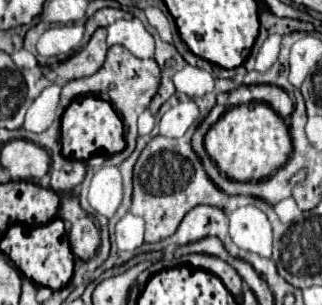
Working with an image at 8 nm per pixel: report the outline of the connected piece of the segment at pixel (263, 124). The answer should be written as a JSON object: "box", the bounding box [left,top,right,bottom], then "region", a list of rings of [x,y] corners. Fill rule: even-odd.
{"box":[206,103,292,181],"region":[[[266,103],[230,107],[206,133],[206,151],[218,169],[234,181],[260,181],[278,171],[292,153],[292,137],[284,119]]]}

